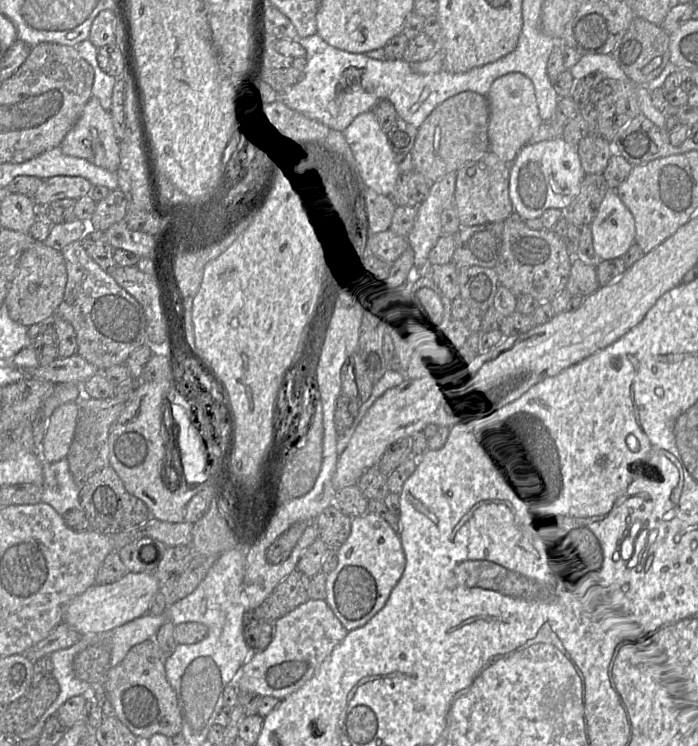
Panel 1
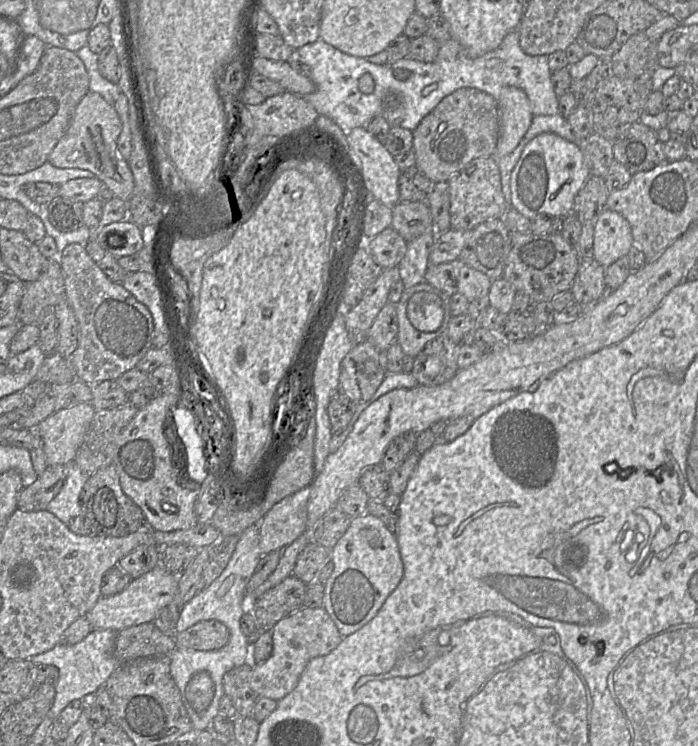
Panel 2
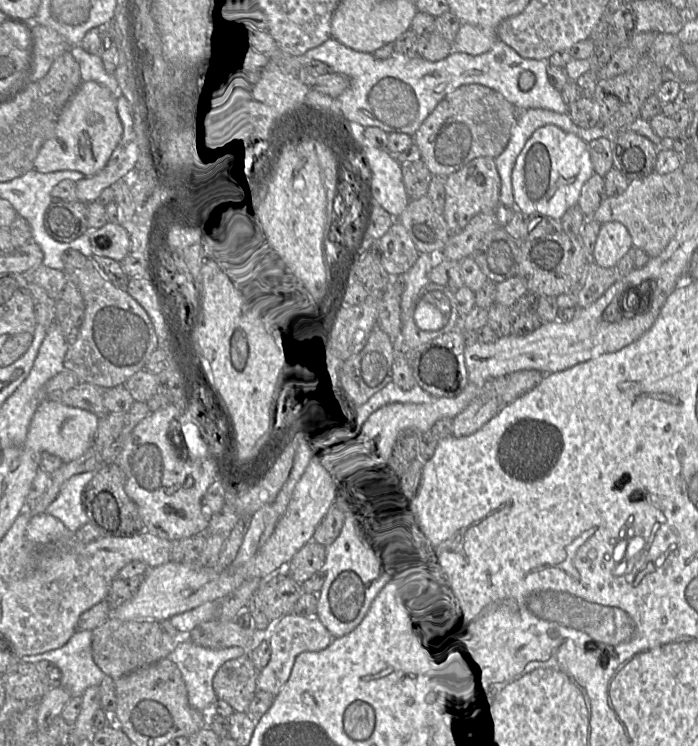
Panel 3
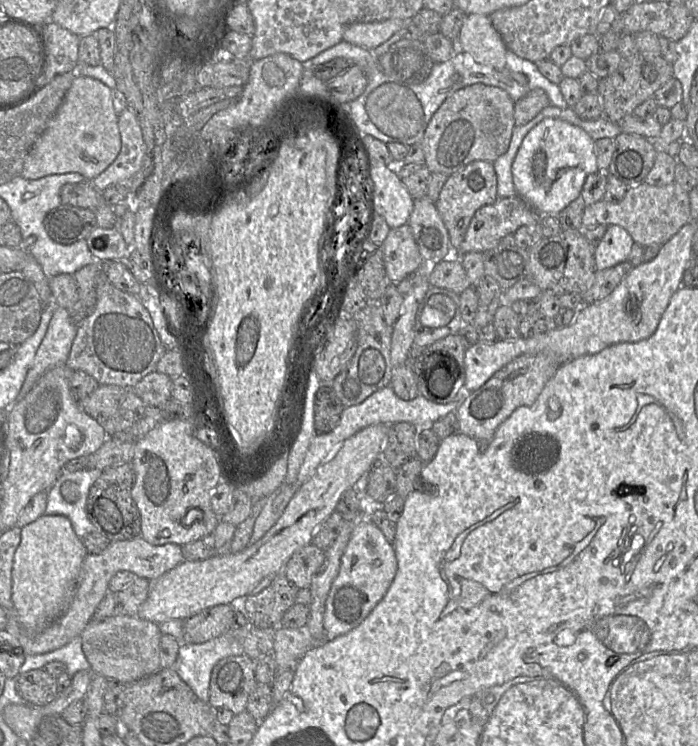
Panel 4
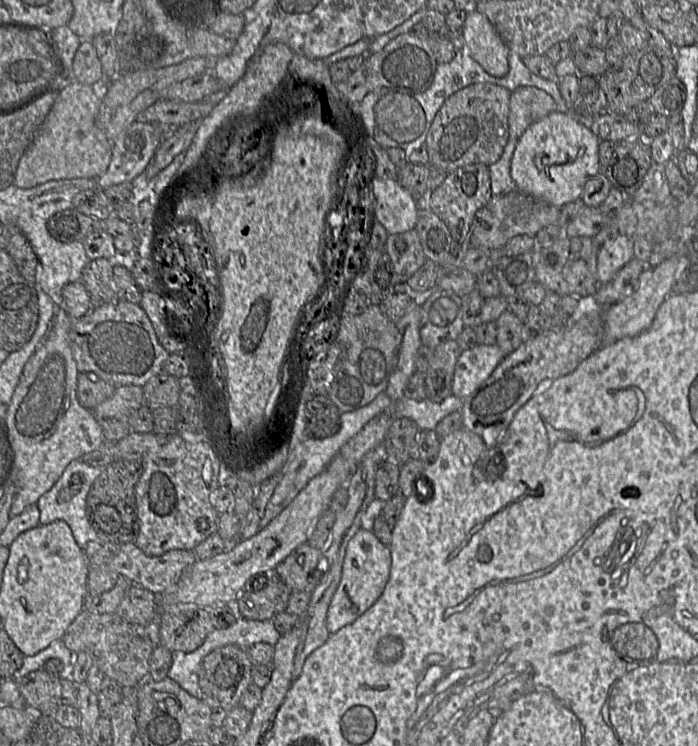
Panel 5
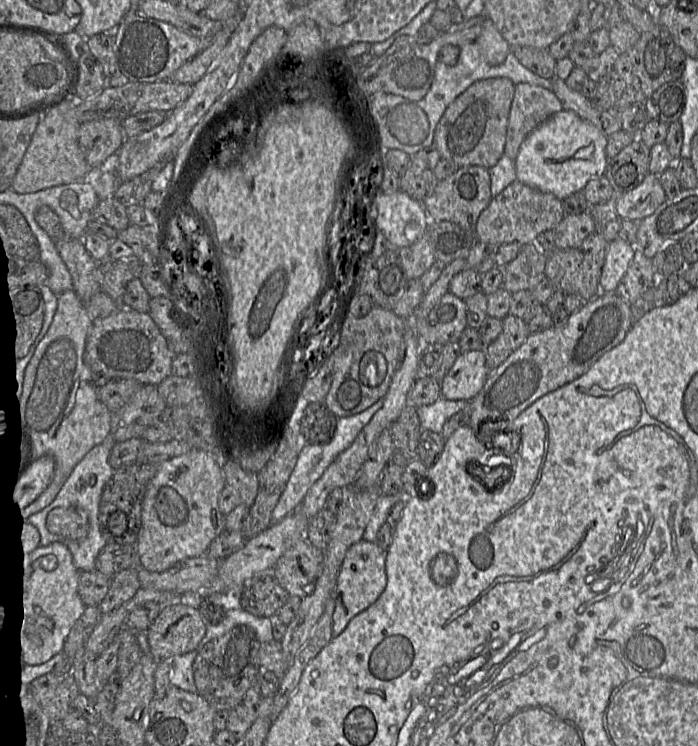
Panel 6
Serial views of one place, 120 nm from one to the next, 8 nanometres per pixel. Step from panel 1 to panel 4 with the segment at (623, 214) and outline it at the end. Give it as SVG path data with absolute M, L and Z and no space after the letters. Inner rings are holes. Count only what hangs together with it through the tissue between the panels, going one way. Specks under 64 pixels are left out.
M618 225L608 226L604 237L595 249L596 271L628 261L633 245L634 240L626 229Z

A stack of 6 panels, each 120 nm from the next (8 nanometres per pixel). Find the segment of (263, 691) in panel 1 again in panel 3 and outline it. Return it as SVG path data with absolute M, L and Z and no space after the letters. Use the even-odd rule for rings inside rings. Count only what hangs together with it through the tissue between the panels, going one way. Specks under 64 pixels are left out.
M290 613L272 626L267 634L267 640L271 646L271 658L266 667L258 673L257 689L276 696L288 681L296 658L303 652L324 650L334 638L317 616L305 618Z

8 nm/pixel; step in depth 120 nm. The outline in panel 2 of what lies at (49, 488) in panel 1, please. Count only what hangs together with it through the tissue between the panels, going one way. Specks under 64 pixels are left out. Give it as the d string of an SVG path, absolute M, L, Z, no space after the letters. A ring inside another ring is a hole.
M74 462L72 464L63 487L47 506L47 511L64 524L69 524L72 519L82 515L80 493L89 478L82 474Z

